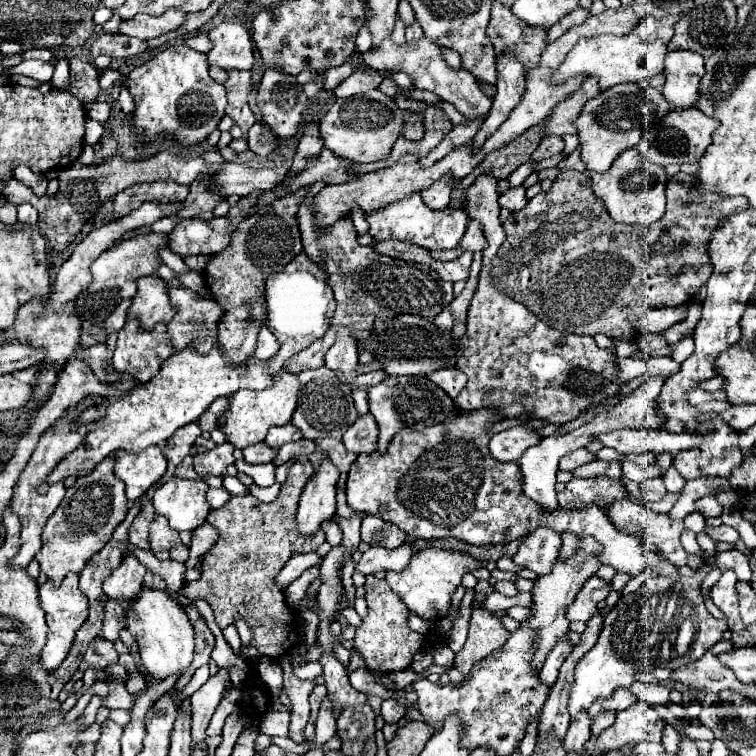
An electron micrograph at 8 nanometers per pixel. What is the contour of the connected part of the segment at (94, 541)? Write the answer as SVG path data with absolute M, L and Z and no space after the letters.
M110 454L104 462L96 464L96 468L76 480L76 484L66 492L62 504L48 518L42 532L42 548L36 554L40 562L40 570L48 576L48 580L58 586L68 572L80 572L84 564L104 546L114 528L126 518L128 498L124 494L124 484L114 476L114 454Z

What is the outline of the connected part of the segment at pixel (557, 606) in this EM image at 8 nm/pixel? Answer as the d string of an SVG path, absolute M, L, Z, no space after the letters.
M582 538L576 554L570 560L566 560L566 562L556 560L552 572L546 574L546 576L538 576L536 582L534 582L534 590L532 590L532 598L534 598L532 626L540 628L540 640L536 640L536 660L540 660L540 664L544 664L544 658L552 650L556 640L568 632L570 622L564 616L566 608L574 600L576 590L580 590L582 584L590 576L594 576L596 570L600 568L600 562L596 560L596 552L600 552L600 546L596 546L592 538Z

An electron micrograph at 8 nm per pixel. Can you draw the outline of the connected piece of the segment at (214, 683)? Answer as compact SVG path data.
M218 668L216 674L208 678L208 682L202 685L192 696L190 704L192 709L192 744L204 738L204 732L210 724L216 706L222 700L222 692L230 686L228 668Z

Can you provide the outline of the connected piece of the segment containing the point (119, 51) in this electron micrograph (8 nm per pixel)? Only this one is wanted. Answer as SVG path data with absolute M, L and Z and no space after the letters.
M100 34L94 40L94 44L90 48L90 54L92 54L92 58L96 58L100 54L106 54L106 56L112 56L112 58L128 58L128 56L140 54L144 50L146 50L146 42L144 40L128 38L124 34L120 34L120 36Z

